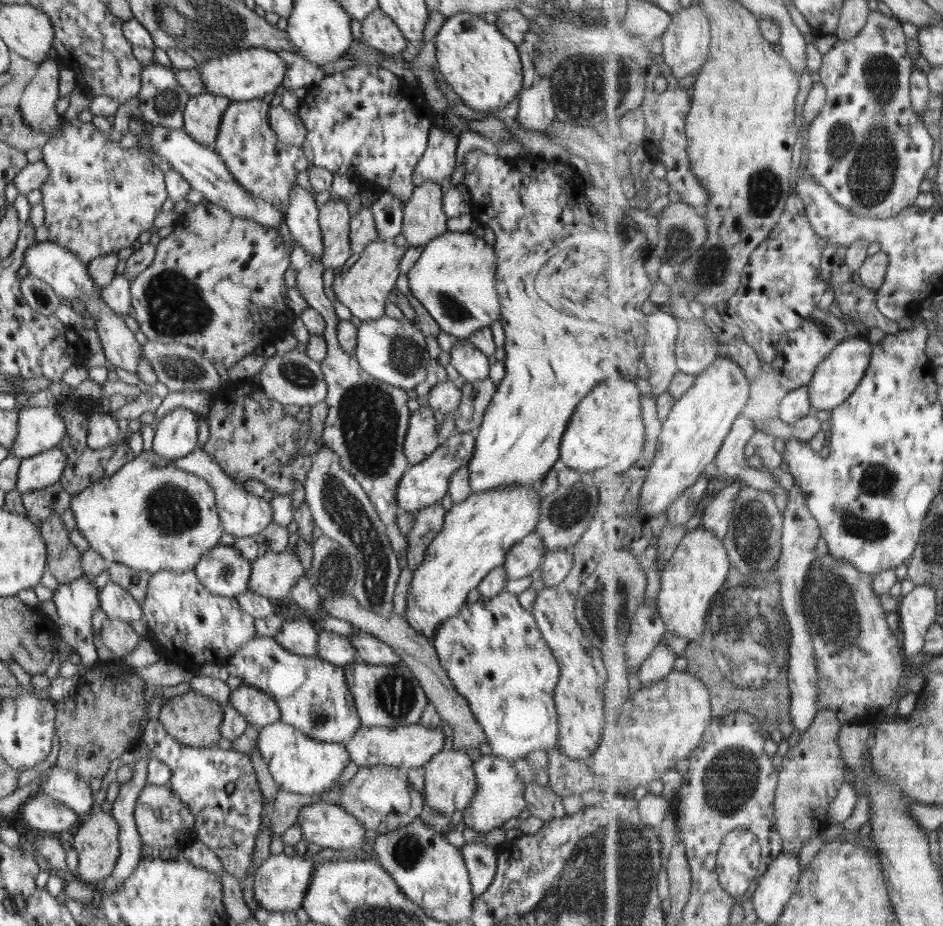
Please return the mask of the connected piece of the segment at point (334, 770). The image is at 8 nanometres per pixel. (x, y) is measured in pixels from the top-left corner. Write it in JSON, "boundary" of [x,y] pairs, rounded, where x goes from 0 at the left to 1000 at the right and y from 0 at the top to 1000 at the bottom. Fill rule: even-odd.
{"boundary":[[[299,779],[275,786],[273,800],[276,814],[300,857],[343,856],[353,849],[372,823],[370,812],[364,802],[345,802],[329,797],[319,788]]]}

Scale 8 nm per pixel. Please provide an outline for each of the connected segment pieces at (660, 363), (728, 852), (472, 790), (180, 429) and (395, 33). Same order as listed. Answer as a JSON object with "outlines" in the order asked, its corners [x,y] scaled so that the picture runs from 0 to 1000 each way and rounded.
{"outlines":[[[[701,330],[689,332],[684,387],[692,400],[689,410],[698,429],[712,421],[715,407],[722,401],[718,383],[721,362],[722,350],[715,338],[702,335]]],[[[780,894],[764,911],[760,941],[776,968],[791,967],[801,956],[800,950],[810,933],[808,910],[800,897]]],[[[472,808],[461,814],[446,832],[451,840],[450,854],[453,864],[450,868],[478,881],[483,881],[485,876],[492,875],[506,854],[506,840],[502,824],[494,811]]],[[[187,441],[166,454],[163,459],[165,470],[161,486],[181,500],[195,495],[209,485],[210,454],[208,447],[197,441]]],[[[402,10],[393,13],[383,23],[384,43],[392,46],[400,55],[408,59],[423,59],[431,52],[432,43],[420,28],[415,17]]]]}

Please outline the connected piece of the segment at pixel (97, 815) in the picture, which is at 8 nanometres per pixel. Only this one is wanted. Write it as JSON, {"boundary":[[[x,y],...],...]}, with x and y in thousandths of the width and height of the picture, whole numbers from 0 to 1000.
{"boundary":[[[115,837],[108,840],[108,849],[104,856],[100,857],[100,870],[93,879],[87,883],[78,897],[73,902],[76,914],[81,917],[84,932],[81,947],[100,957],[104,957],[117,946],[125,929],[126,919],[126,892],[119,879],[108,875],[107,869],[112,863],[118,842]]]}

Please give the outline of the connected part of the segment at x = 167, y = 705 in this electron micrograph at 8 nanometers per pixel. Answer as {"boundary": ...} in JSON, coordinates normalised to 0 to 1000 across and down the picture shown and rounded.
{"boundary":[[[201,744],[199,747],[181,754],[172,761],[170,780],[180,795],[200,807],[225,807],[234,797],[233,783],[236,776],[236,760]]]}

